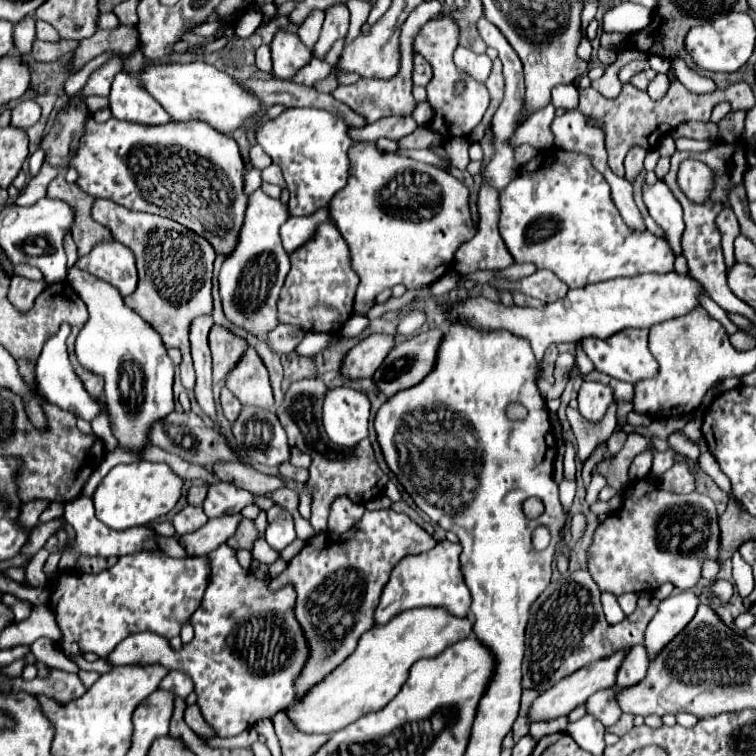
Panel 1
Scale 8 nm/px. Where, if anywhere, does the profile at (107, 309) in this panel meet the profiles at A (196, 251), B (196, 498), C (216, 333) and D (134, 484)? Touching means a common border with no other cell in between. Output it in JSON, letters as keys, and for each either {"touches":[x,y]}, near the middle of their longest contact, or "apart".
{"A":{"touches":[146,322]},"B":"apart","C":"apart","D":{"touches":[110,470]}}

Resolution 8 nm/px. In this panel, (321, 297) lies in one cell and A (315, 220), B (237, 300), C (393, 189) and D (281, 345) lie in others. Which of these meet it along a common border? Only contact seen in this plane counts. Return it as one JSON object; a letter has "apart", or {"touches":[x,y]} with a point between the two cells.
{"A":{"touches":[310,239]},"B":{"touches":[281,288]},"C":{"touches":[349,261]},"D":{"touches":[294,326]}}

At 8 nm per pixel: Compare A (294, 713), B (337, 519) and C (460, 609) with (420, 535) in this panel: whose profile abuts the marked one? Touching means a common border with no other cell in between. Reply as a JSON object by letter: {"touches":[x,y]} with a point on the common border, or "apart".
{"A":{"touches":[336,666]},"B":{"touches":[349,528]},"C":{"touches":[390,575]}}

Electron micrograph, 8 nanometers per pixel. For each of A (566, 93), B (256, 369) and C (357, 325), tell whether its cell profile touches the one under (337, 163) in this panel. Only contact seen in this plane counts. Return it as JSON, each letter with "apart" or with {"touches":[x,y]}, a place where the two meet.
{"A":"apart","B":"apart","C":"apart"}

